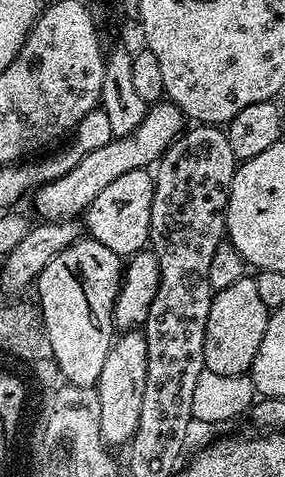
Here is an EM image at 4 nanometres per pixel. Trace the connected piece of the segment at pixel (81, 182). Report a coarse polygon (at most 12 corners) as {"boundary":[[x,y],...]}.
{"boundary":[[170,100],[128,138],[34,191],[40,219],[82,215],[117,176],[159,159],[185,130]]}

